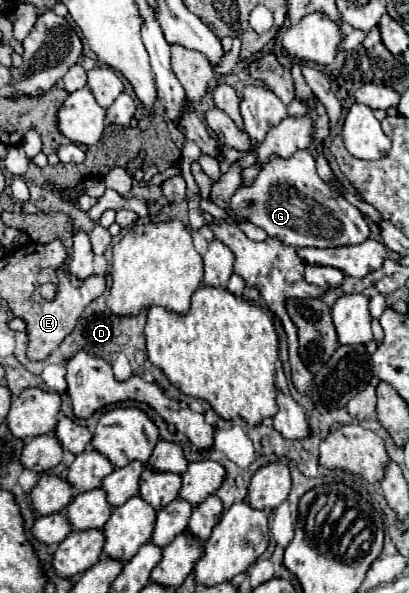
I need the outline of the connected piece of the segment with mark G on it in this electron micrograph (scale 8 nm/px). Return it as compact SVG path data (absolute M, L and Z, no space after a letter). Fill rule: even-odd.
M298 150L290 158L272 158L266 166L262 166L258 178L250 188L238 188L230 198L230 206L252 224L262 228L270 238L280 240L286 246L294 248L332 248L346 244L360 244L370 236L370 228L366 218L360 214L356 206L352 206L344 196L336 194L328 184L324 184L316 174L314 156L308 150ZM282 188L294 188L296 194L278 194ZM300 196L318 202L322 208L322 216L330 220L316 220L310 212L310 220L306 220L306 204L300 204Z

